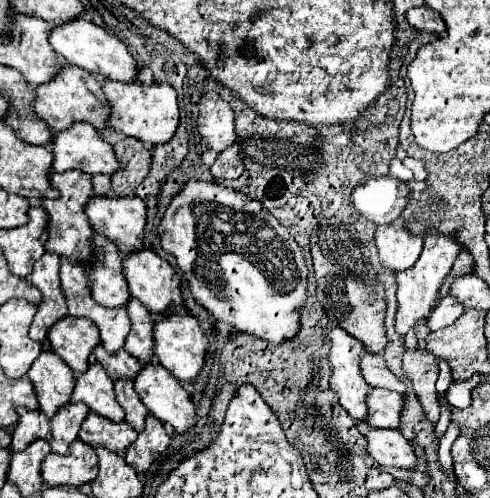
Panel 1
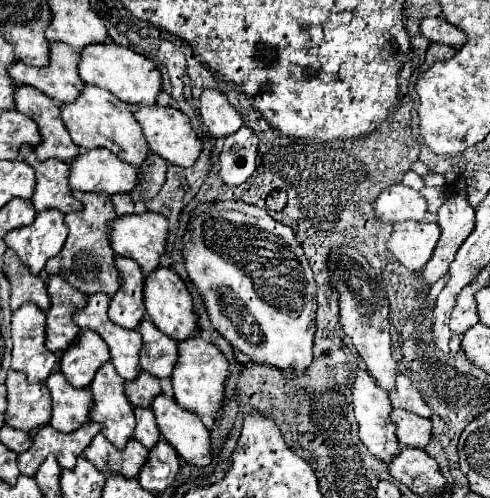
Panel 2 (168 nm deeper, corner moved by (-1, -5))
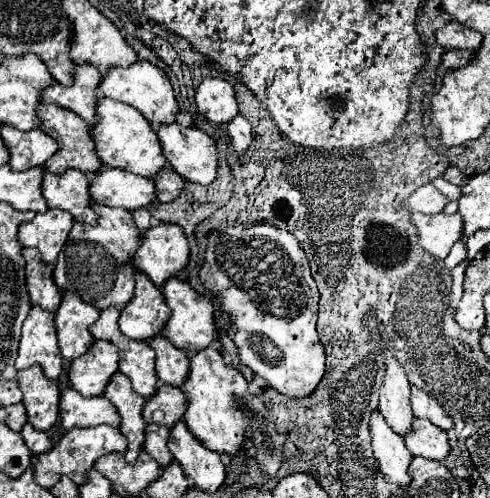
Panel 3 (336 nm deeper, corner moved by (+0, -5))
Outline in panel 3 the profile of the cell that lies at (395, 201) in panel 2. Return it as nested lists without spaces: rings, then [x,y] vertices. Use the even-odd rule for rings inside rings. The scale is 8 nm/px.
[[[431,184],[417,188],[411,196],[403,200],[409,212],[421,212],[421,214],[439,214],[447,202],[449,200],[439,190],[435,190]]]

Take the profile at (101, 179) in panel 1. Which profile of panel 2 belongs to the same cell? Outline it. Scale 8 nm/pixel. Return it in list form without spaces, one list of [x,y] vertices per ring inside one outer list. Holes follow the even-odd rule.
[[[120,194],[120,196],[112,196],[112,204],[116,208],[116,212],[120,216],[126,216],[126,214],[134,214],[134,202],[128,194]]]

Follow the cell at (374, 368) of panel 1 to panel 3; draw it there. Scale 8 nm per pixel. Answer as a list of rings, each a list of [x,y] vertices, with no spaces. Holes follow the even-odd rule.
[[[411,386],[411,408],[417,418],[425,418],[443,430],[453,428],[453,420],[445,414],[445,410],[439,406],[439,402],[435,398],[431,398],[427,392],[419,390],[417,386]]]

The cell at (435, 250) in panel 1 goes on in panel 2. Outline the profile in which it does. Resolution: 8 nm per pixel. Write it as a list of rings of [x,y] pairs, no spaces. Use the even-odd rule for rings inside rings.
[[[466,188],[458,194],[452,194],[444,202],[444,206],[438,210],[438,224],[442,228],[438,248],[422,270],[422,280],[426,286],[438,282],[448,272],[458,248],[474,230],[474,208],[468,202]]]

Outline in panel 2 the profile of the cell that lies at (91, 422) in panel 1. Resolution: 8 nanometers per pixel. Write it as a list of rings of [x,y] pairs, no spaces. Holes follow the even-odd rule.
[[[102,434],[94,438],[94,444],[86,448],[84,456],[98,468],[102,474],[122,474],[124,478],[136,478],[142,466],[148,460],[148,450],[142,448],[136,440],[130,440],[126,450],[118,452]]]

